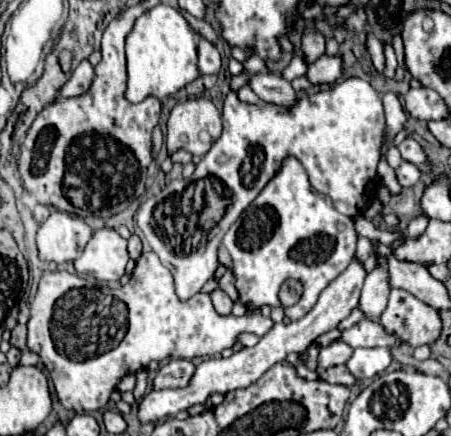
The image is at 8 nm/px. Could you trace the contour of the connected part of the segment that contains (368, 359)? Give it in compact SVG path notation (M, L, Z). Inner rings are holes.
M356 348L346 368L356 380L368 380L376 374L384 372L392 362L392 354L388 348Z

